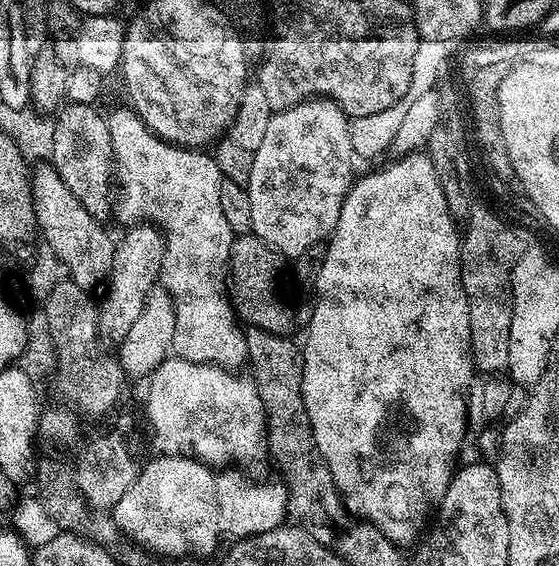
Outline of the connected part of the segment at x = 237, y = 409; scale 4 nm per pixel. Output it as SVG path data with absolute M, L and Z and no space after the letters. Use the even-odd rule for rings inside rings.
M170 358L165 361L157 369L153 375L148 377L149 393L145 396L145 416L149 419L149 424L153 427L153 436L157 439L157 444L162 453L167 456L190 456L193 460L198 460L201 464L208 464L218 470L226 466L245 466L241 464L249 464L252 460L263 457L269 451L269 437L267 435L267 421L265 418L265 406L259 396L259 390L252 379L244 380L241 374L234 374L230 369L218 368L216 364L196 364L195 362L187 362L186 360L178 360Z

